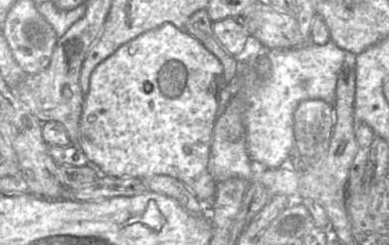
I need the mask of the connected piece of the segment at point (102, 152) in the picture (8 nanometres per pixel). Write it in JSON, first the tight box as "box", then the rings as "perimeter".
{"box":[78,23,223,220],"perimeter":[[[165,23],[123,44],[92,71],[89,90],[83,100],[83,110],[79,122],[78,146],[87,156],[89,164],[105,176],[144,179],[154,175],[166,175],[178,179],[191,190],[202,206],[203,216],[206,216],[210,220],[211,209],[215,201],[216,182],[208,170],[208,161],[213,128],[217,118],[219,95],[223,87],[223,66],[219,59],[185,29],[178,29],[171,23]]]}

